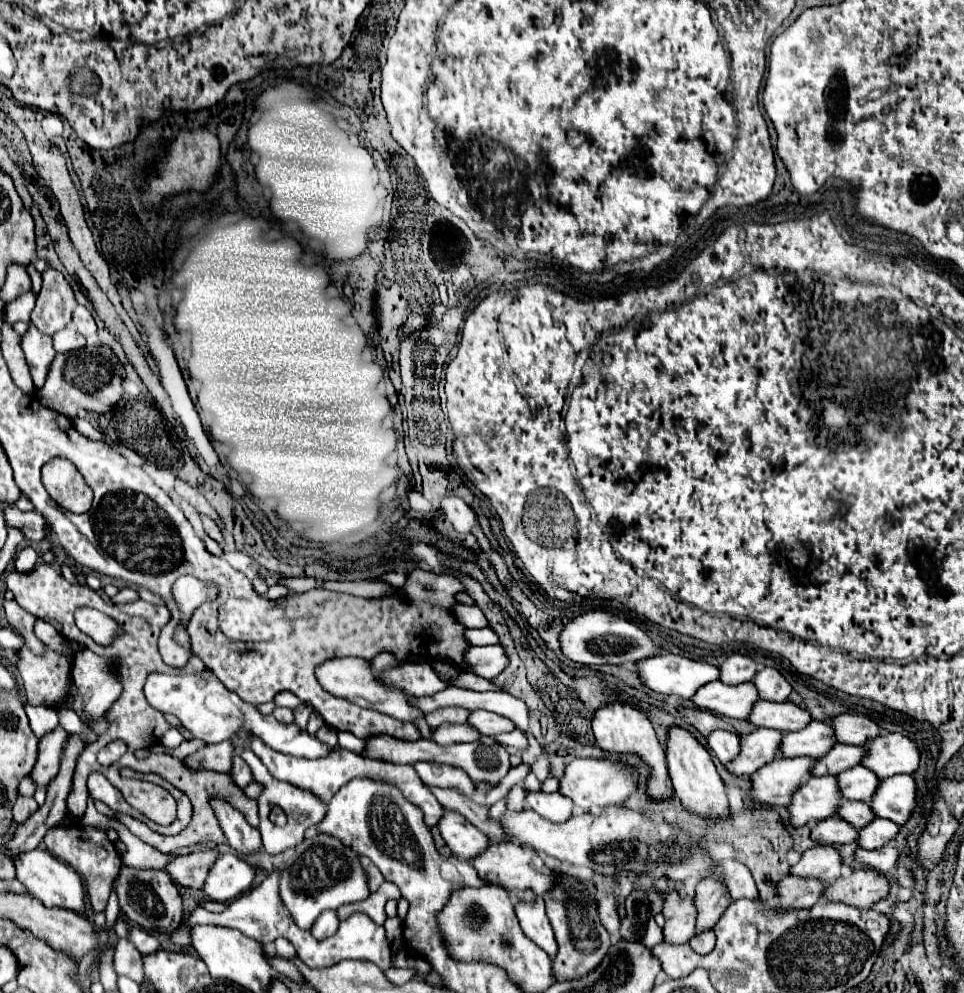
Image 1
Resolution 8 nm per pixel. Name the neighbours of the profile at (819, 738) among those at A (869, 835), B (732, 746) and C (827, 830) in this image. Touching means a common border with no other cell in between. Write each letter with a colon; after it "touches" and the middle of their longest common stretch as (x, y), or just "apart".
A: apart
B: apart
C: apart

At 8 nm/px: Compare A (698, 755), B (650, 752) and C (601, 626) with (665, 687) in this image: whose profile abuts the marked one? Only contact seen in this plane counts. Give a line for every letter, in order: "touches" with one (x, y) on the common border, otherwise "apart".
A: apart
B: apart
C: touches (649, 657)

